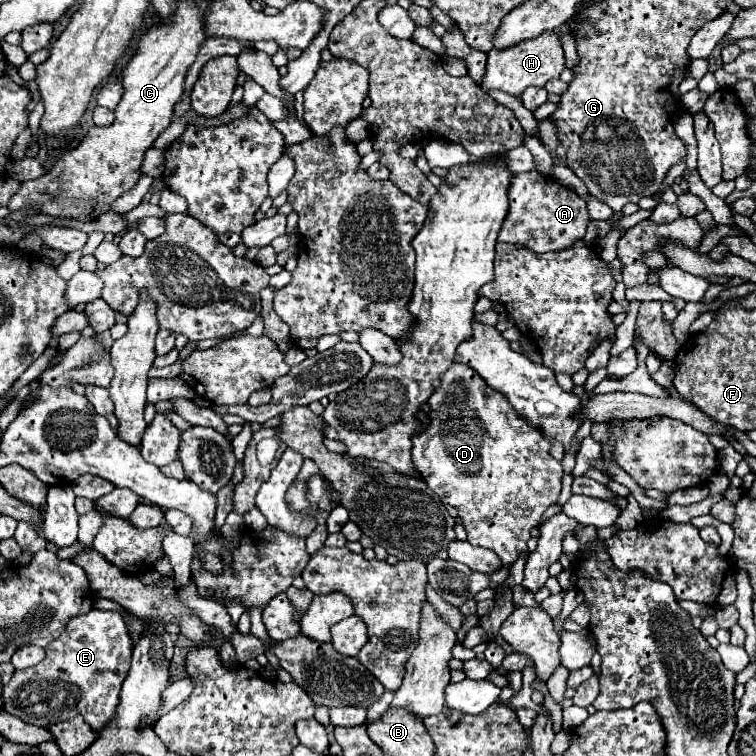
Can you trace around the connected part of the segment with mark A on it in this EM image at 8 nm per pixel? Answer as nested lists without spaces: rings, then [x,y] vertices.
[[[539,171],[517,173],[509,187],[509,215],[499,231],[499,241],[517,243],[537,253],[561,251],[573,241],[583,239],[589,225],[589,213],[585,201],[569,187],[557,183],[553,177]]]

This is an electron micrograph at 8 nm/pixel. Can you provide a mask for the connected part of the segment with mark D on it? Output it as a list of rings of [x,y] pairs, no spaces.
[[[453,363],[441,375],[441,383],[427,403],[431,405],[431,423],[421,431],[421,435],[411,439],[411,459],[415,469],[445,505],[453,505],[459,511],[467,531],[467,541],[495,551],[503,565],[511,565],[527,551],[531,527],[537,527],[545,509],[555,505],[559,499],[563,477],[561,463],[549,455],[549,441],[543,433],[519,417],[503,393],[489,387],[471,367],[463,363]]]

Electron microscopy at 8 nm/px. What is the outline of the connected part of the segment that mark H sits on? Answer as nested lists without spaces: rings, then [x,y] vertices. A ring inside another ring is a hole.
[[[545,31],[531,41],[521,41],[511,45],[509,49],[491,49],[487,55],[487,71],[481,83],[483,91],[501,89],[509,95],[521,95],[529,85],[545,87],[549,79],[559,79],[561,71],[565,69],[565,55],[559,43],[559,35],[553,31]]]

